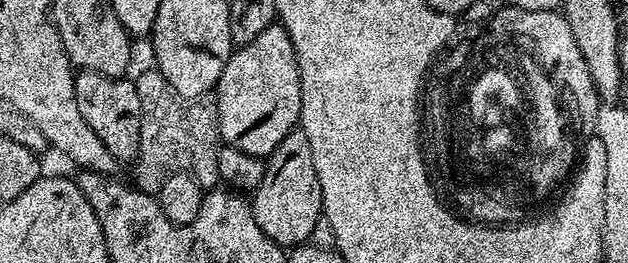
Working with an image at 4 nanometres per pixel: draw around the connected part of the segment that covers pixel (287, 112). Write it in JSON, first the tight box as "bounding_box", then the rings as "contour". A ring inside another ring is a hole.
{"bounding_box":[216,24,302,159],"contour":[[[281,24],[264,28],[252,44],[237,47],[231,53],[228,64],[224,64],[224,72],[220,72],[220,80],[216,87],[216,105],[218,107],[218,133],[225,145],[250,154],[253,158],[265,159],[288,136],[290,130],[299,125],[302,117],[302,89],[300,88],[300,72],[296,64],[296,52],[292,48],[292,40]]]}

